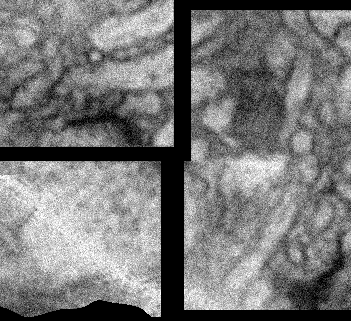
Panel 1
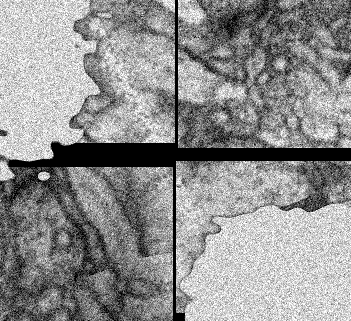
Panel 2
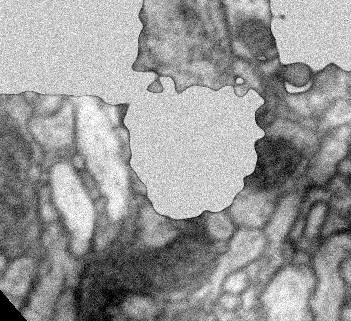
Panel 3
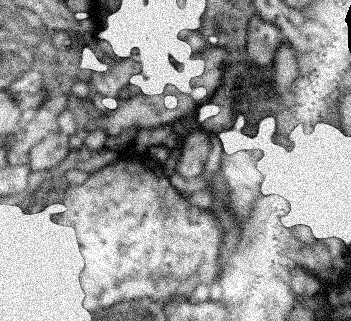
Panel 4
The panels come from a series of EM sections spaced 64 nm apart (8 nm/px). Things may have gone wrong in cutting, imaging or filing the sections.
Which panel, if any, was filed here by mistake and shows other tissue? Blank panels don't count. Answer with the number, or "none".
none

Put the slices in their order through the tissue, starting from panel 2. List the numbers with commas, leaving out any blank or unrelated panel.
2, 4, 1, 3

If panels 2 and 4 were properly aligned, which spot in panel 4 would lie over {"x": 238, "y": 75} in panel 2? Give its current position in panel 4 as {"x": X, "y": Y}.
{"x": 124, "y": 95}

